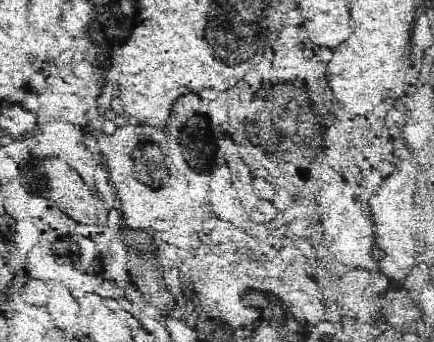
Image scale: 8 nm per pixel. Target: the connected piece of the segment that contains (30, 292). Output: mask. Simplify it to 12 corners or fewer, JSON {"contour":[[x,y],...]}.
{"contour":[[28,280],[22,298],[28,304],[48,302],[48,284]]}

